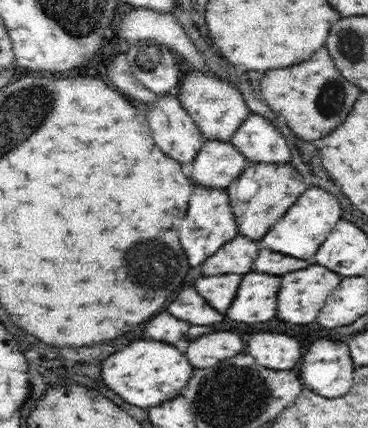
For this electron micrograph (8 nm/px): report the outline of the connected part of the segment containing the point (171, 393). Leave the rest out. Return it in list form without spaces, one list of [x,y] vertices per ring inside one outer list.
[[[139,340],[133,344],[135,346],[127,346],[123,352],[117,352],[115,356],[109,356],[105,360],[103,380],[107,382],[107,386],[113,386],[111,390],[115,394],[119,394],[125,402],[135,404],[139,408],[157,406],[167,398],[177,398],[193,374],[193,366],[189,364],[187,356],[181,354],[175,346],[157,340]]]

